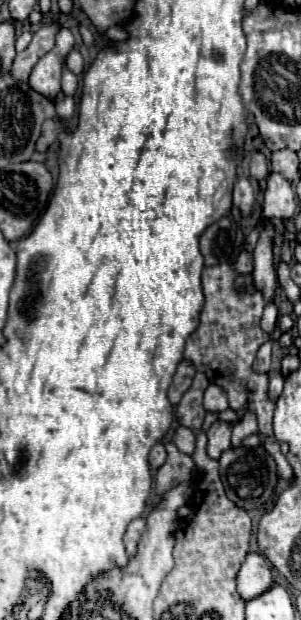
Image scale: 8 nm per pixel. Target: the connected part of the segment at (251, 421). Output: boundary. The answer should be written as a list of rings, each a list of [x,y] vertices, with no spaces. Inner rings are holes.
[[[246,411],[242,421],[238,425],[234,425],[234,429],[232,429],[232,445],[240,447],[240,441],[252,433],[258,433],[258,421],[252,411]]]

